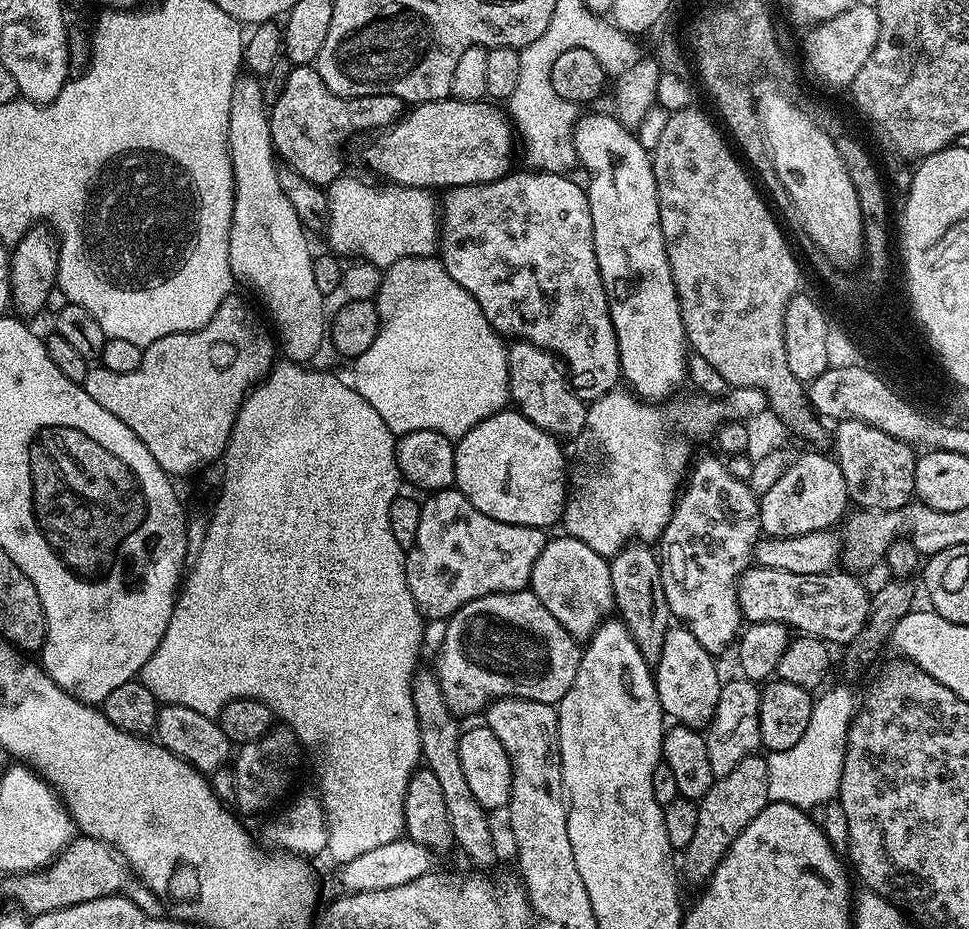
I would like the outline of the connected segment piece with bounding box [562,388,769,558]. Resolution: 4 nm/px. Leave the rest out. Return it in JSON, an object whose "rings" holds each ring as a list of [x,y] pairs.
{"rings":[[[732,388],[727,396],[720,399],[697,398],[698,400],[688,400],[680,409],[677,410],[672,402],[649,402],[641,400],[635,392],[631,390],[613,390],[607,392],[602,398],[591,401],[588,404],[588,413],[586,414],[586,426],[574,438],[576,444],[576,453],[570,456],[570,471],[568,473],[568,500],[564,504],[564,514],[562,517],[562,528],[567,535],[578,538],[578,542],[586,542],[590,550],[594,550],[605,558],[617,556],[628,544],[633,542],[656,542],[659,541],[661,534],[666,530],[670,518],[674,514],[676,498],[685,483],[686,477],[690,471],[690,461],[693,459],[691,448],[692,440],[700,440],[703,436],[711,437],[716,429],[724,423],[725,420],[743,420],[751,421],[751,416],[760,416],[763,412],[769,411],[768,398],[762,390],[757,388]]]}

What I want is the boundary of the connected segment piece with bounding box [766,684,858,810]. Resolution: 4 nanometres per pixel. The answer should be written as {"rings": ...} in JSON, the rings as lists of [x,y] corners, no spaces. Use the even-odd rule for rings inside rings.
{"rings":[[[844,684],[827,688],[819,693],[821,696],[817,695],[813,699],[810,722],[802,738],[798,738],[798,746],[767,753],[769,801],[813,810],[831,805],[837,799],[846,758],[848,731],[858,711],[858,696],[856,700],[855,694]]]}

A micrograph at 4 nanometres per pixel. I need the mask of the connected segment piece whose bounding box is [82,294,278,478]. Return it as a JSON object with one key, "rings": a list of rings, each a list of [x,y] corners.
{"rings":[[[230,294],[222,301],[206,326],[193,332],[166,334],[166,338],[158,338],[148,345],[138,370],[130,370],[130,374],[114,374],[114,370],[92,366],[84,379],[82,387],[86,394],[90,394],[102,410],[110,410],[118,422],[126,422],[126,426],[142,438],[142,446],[154,454],[154,462],[158,462],[158,466],[162,466],[162,470],[173,478],[196,471],[199,473],[223,457],[244,399],[277,363],[278,344],[269,325],[259,311],[256,313],[242,297],[236,295]]]}

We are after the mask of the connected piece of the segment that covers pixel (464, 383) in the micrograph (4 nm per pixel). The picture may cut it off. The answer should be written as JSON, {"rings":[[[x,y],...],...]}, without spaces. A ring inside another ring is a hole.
{"rings":[[[411,256],[383,269],[380,293],[375,298],[380,315],[378,338],[370,350],[355,357],[351,383],[356,392],[378,410],[393,434],[434,430],[449,438],[465,436],[478,422],[509,407],[508,350],[500,333],[486,322],[482,306],[450,274],[439,258]]]}

